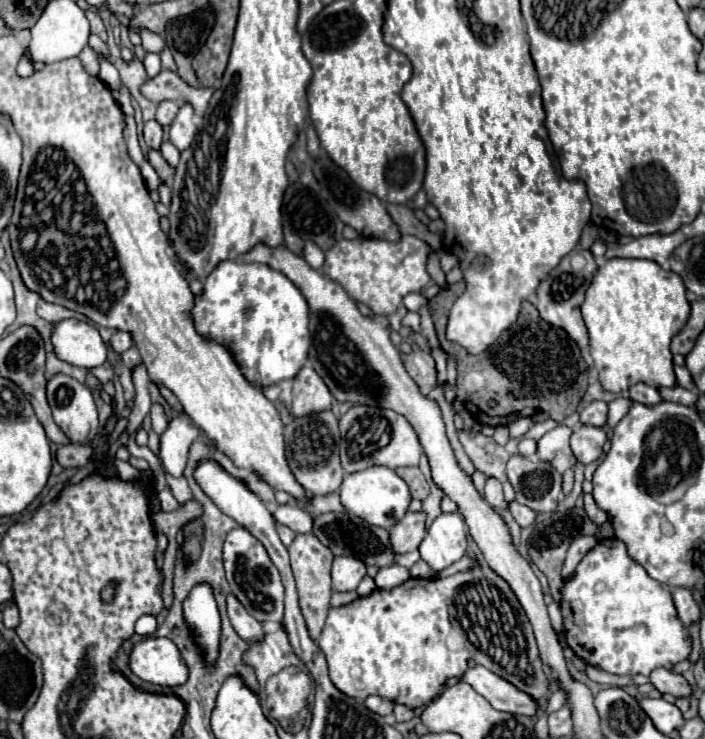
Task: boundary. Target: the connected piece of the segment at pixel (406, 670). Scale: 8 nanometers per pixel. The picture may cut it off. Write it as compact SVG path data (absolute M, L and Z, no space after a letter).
M475 561L467 571L455 573L445 579L407 579L403 585L393 589L373 589L367 597L359 597L347 605L329 609L323 633L317 641L329 667L333 685L349 697L365 699L367 695L379 695L393 703L417 709L435 699L441 685L457 675L455 657L471 653L469 657L521 689L529 693L539 705L547 701L549 679L543 673L543 663L533 637L533 627L521 609L509 583L497 577L489 565Z

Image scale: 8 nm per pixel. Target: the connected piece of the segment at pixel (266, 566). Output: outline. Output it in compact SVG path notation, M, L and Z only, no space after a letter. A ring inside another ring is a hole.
M233 529L223 543L223 565L227 573L227 581L231 585L231 593L243 603L243 607L257 621L281 621L283 619L283 597L285 589L281 583L281 575L277 567L271 563L269 555L261 541L257 541L247 529Z

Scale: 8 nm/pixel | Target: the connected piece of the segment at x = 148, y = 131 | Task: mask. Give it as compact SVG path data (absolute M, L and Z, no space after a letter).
M147 121L143 133L145 133L147 147L159 151L161 149L161 141L163 141L163 127L157 121Z

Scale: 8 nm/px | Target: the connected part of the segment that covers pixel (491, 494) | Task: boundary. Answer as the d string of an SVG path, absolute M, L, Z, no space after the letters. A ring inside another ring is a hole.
M489 477L485 483L485 499L495 507L495 509L507 509L507 503L503 499L503 487L497 479Z

